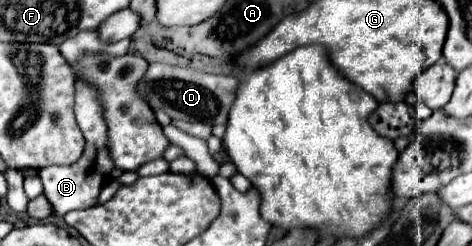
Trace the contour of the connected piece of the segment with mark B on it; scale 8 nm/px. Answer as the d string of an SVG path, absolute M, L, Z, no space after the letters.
M76 79L76 121L86 139L86 151L82 159L70 167L46 167L40 169L40 179L44 185L44 195L52 205L52 215L62 217L74 209L88 209L96 203L100 189L108 181L108 173L114 169L112 159L106 149L106 123L102 117L102 107L98 101L98 93Z

